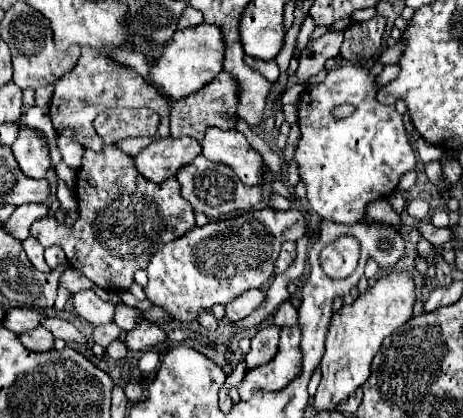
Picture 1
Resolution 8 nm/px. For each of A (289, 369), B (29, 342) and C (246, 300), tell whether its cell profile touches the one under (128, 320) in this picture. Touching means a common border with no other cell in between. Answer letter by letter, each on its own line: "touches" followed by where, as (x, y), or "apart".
A: apart
B: apart
C: apart

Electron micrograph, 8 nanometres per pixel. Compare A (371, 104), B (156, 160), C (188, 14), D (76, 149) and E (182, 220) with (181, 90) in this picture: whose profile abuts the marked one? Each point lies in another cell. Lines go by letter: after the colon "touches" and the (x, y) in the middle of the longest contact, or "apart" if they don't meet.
A: apart
B: apart
C: touches (190, 25)
D: apart
E: apart

